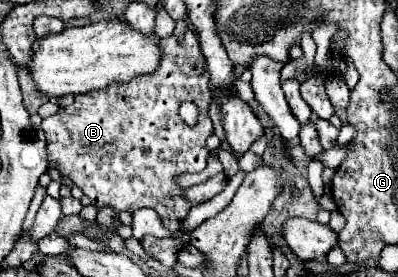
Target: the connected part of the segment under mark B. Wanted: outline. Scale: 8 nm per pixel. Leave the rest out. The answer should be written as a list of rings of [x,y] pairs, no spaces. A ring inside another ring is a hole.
[[[186,31],[182,41],[176,41],[174,37],[166,37],[162,41],[164,59],[156,73],[136,77],[124,85],[112,85],[102,91],[76,95],[70,107],[42,119],[42,129],[46,133],[50,165],[56,167],[60,175],[70,177],[98,209],[110,205],[118,211],[132,213],[140,207],[152,207],[160,215],[168,231],[178,231],[182,219],[192,207],[210,201],[226,187],[226,175],[216,175],[214,179],[188,189],[176,185],[178,175],[198,173],[206,167],[206,139],[212,135],[212,119],[208,115],[212,97],[208,91],[208,71],[204,69],[206,63],[198,43],[198,35],[194,31]],[[184,101],[192,101],[198,107],[198,123],[194,127],[188,127],[178,115],[178,105]]]

